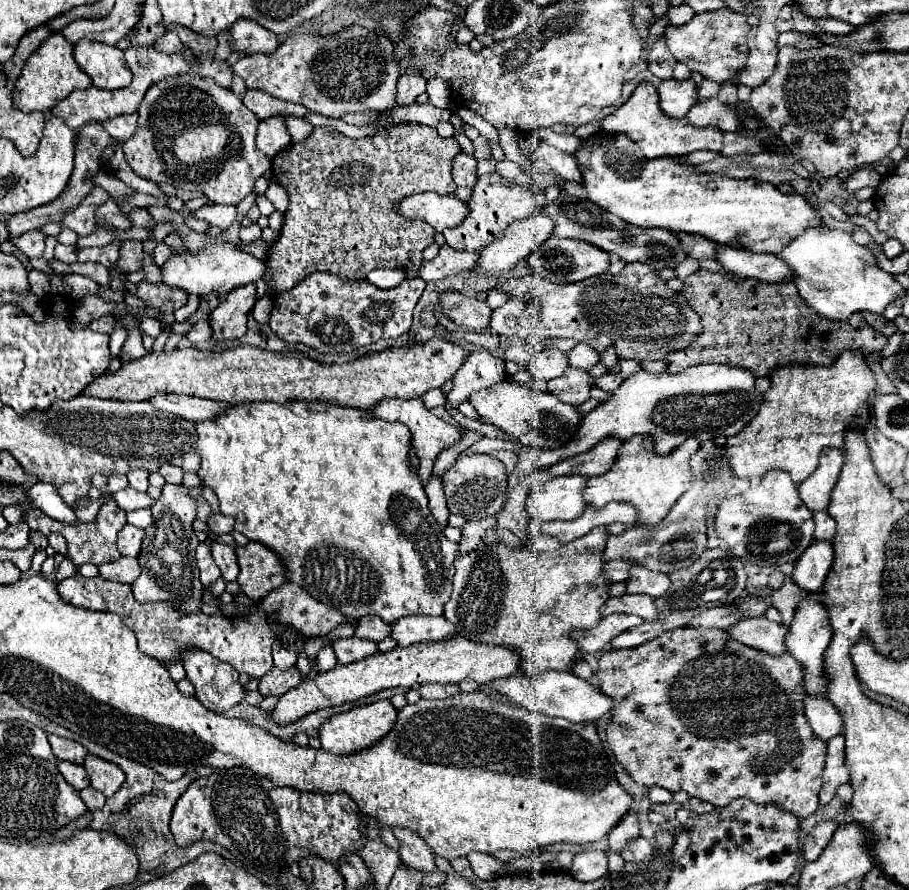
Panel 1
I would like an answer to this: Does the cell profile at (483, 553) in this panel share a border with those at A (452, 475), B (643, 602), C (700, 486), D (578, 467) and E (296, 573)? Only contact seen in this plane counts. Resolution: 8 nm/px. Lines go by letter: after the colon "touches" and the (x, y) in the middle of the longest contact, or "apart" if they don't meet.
A: apart
B: touches (603, 605)
C: touches (603, 549)
D: apart
E: touches (451, 585)

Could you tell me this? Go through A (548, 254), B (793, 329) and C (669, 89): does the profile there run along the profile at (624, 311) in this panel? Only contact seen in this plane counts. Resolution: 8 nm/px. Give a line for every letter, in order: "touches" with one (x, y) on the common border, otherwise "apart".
A: touches (590, 277)
B: touches (701, 325)
C: apart

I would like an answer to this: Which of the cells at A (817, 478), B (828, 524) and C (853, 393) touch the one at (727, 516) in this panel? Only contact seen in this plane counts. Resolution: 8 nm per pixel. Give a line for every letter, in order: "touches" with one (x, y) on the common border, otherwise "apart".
A: touches (803, 501)
B: touches (814, 526)
C: touches (784, 471)

